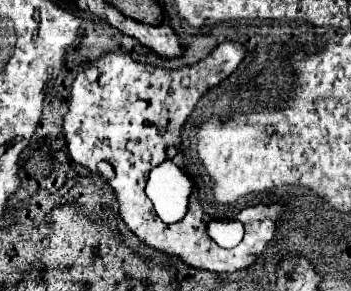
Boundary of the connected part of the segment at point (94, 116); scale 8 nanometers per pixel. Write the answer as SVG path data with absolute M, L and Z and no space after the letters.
M227 41L227 43L217 45L205 59L201 59L195 65L183 65L181 69L165 69L165 67L139 63L129 53L125 53L123 49L113 49L113 51L107 51L105 55L101 55L95 61L97 67L99 67L99 77L95 81L89 81L83 75L83 71L79 69L79 73L77 73L73 85L71 85L69 111L63 117L65 141L67 141L67 147L69 147L69 155L71 155L71 159L75 163L87 167L91 173L97 173L97 163L99 161L111 163L111 167L115 171L115 179L107 181L107 183L115 193L115 199L119 203L119 215L125 221L125 225L145 245L149 245L149 247L153 247L157 251L169 253L169 255L177 255L187 265L199 267L199 269L207 269L207 271L237 271L237 269L245 269L245 267L253 265L255 259L261 255L263 247L273 239L273 231L277 229L277 221L283 212L283 207L281 205L255 205L255 207L247 207L241 213L237 213L237 219L245 227L245 237L237 247L223 249L209 237L209 233L207 233L209 217L203 213L201 205L189 205L189 211L187 211L185 219L177 221L177 225L165 225L157 217L153 205L149 203L149 197L145 195L145 183L147 183L149 171L167 159L165 149L171 147L171 145L179 147L179 143L181 143L181 137L179 137L181 135L181 127L187 121L187 117L193 111L193 107L199 101L199 97L209 87L215 87L225 77L229 77L239 67L243 57L245 57L243 45Z

